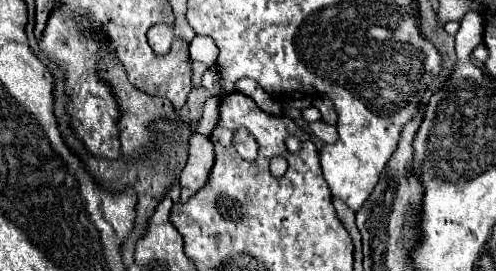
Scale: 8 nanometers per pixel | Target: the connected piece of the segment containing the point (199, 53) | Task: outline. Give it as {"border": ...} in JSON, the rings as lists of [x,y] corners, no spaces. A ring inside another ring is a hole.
{"border":[[[195,37],[193,43],[189,45],[189,51],[191,51],[191,59],[197,59],[207,67],[213,67],[217,63],[217,49],[213,45],[213,39]]]}

